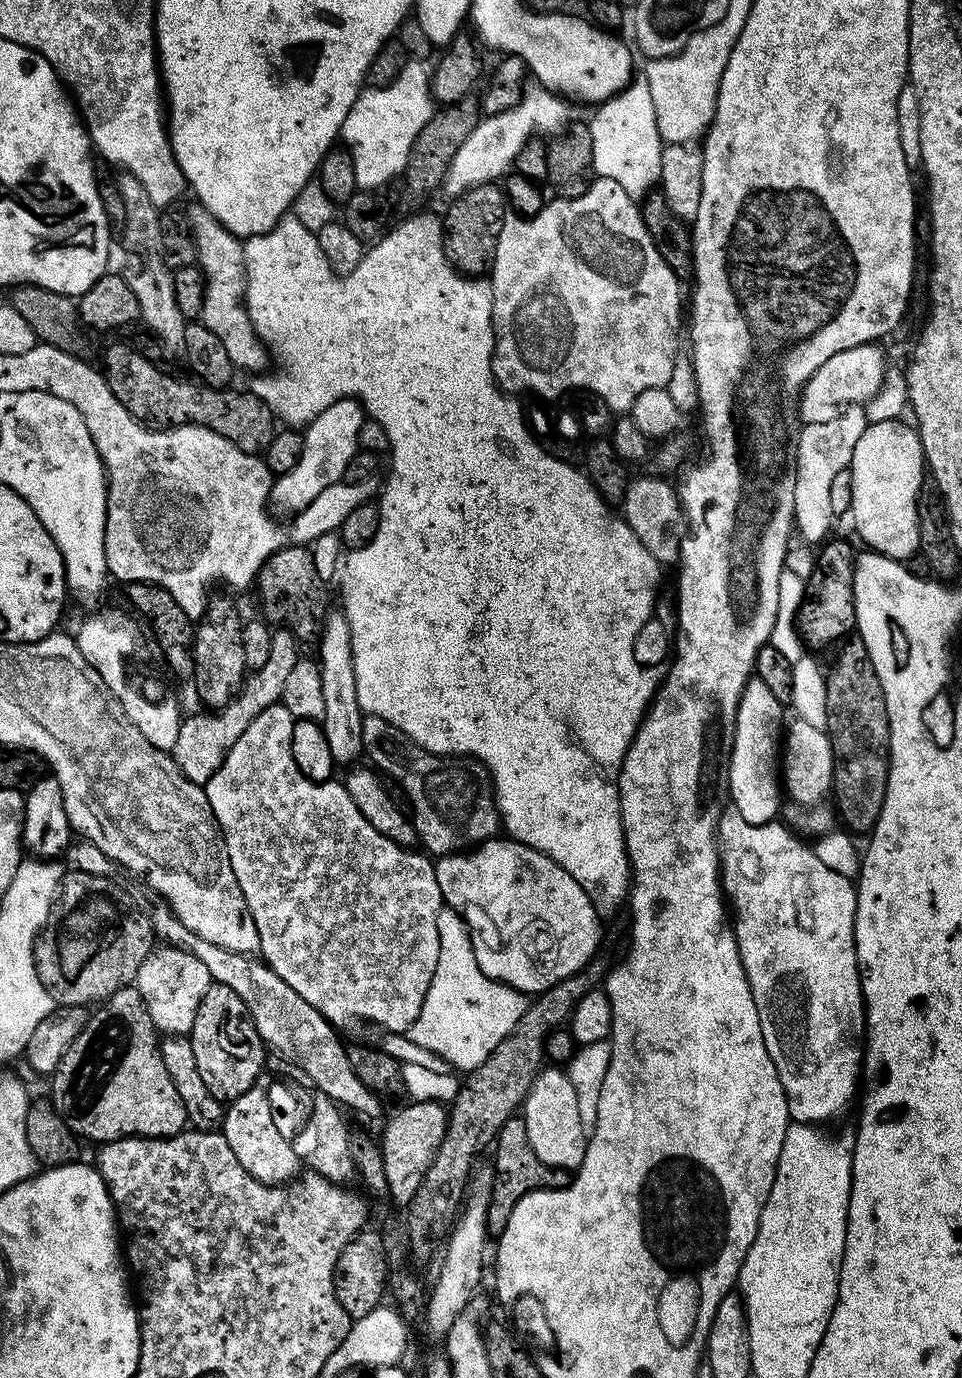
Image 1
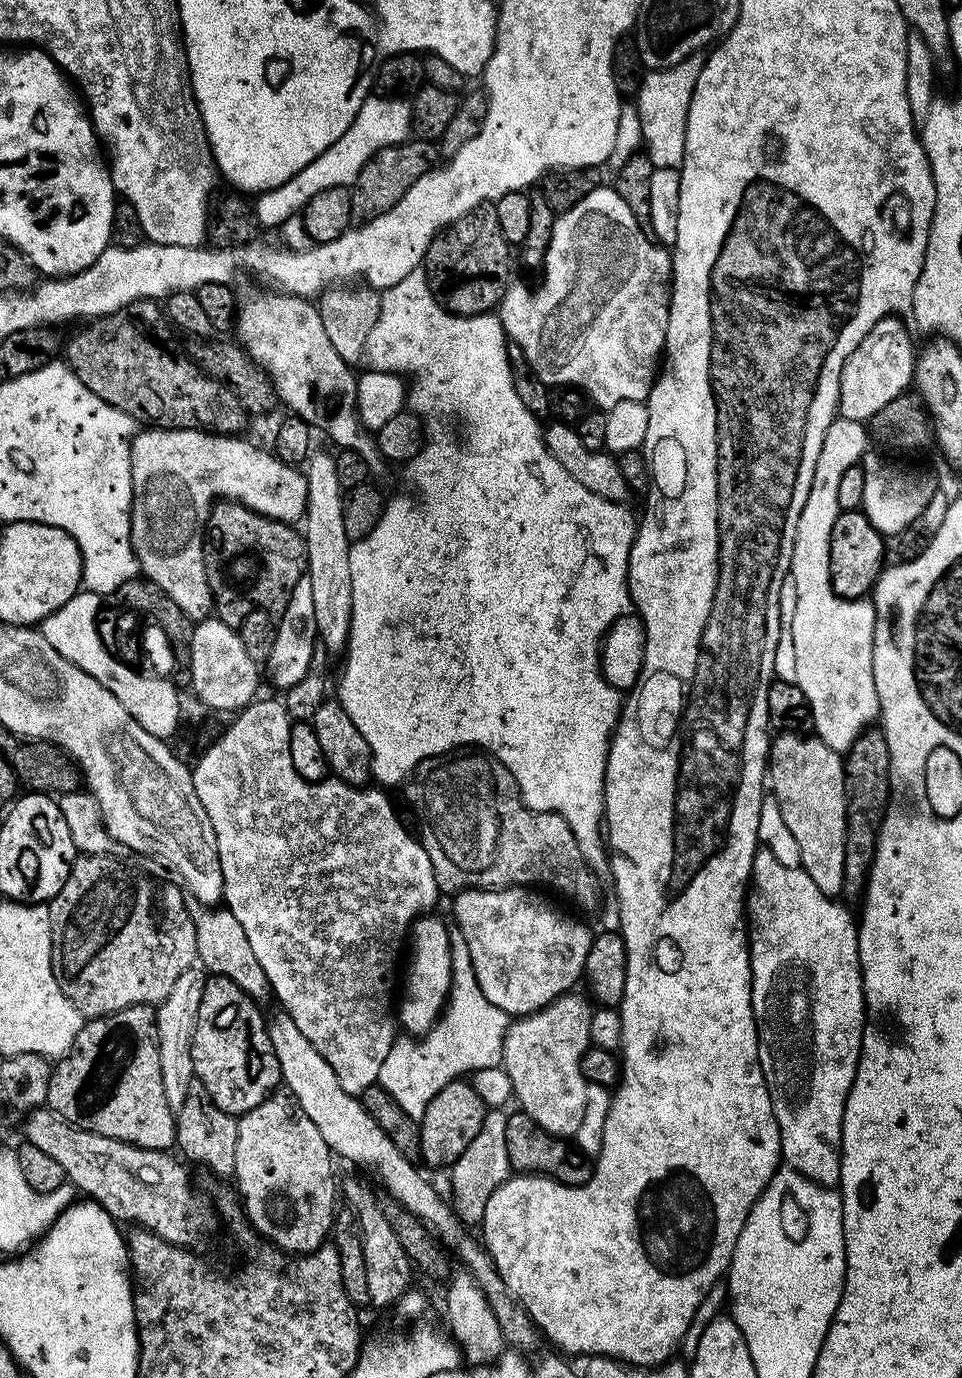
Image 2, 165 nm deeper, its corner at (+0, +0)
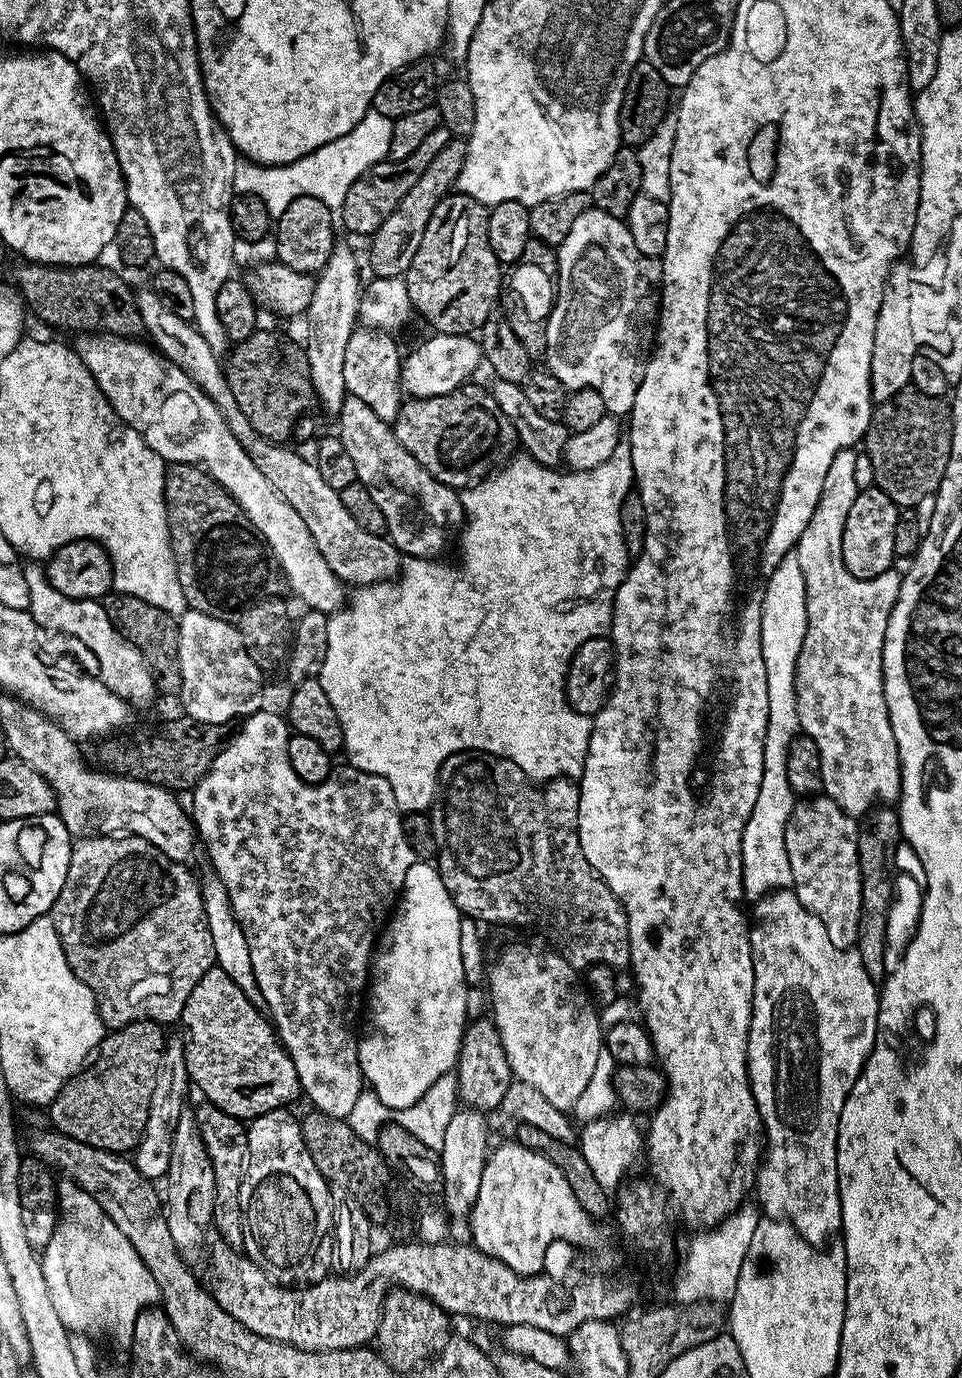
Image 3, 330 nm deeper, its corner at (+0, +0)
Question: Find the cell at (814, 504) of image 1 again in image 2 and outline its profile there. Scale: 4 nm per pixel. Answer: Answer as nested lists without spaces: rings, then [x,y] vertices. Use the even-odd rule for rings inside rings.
[[[837,418],[833,420],[832,425],[826,430],[826,438],[822,438],[822,451],[818,454],[818,466],[814,466],[814,482],[810,482],[810,494],[806,494],[806,506],[802,506],[802,514],[798,514],[798,530],[794,530],[794,550],[792,551],[792,566],[790,575],[792,576],[795,589],[797,590],[797,605],[794,607],[794,618],[792,619],[792,634],[795,651],[795,673],[797,674],[796,685],[802,690],[802,694],[808,703],[808,709],[812,711],[812,726],[815,735],[822,742],[826,742],[826,746],[830,746],[830,750],[844,754],[847,753],[848,747],[862,735],[867,732],[869,727],[877,723],[880,714],[880,699],[878,698],[878,690],[874,686],[874,622],[876,621],[876,611],[872,605],[871,599],[847,600],[838,594],[834,594],[832,583],[830,582],[830,530],[834,530],[834,522],[838,522],[841,509],[838,506],[838,486],[846,470],[850,470],[850,466],[860,464],[866,453],[869,451],[870,432],[867,427],[859,420],[845,420]]]

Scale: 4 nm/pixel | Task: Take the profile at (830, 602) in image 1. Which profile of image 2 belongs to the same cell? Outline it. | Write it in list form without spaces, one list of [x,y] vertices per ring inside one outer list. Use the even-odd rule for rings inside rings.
[[[862,510],[841,511],[834,530],[830,530],[830,582],[834,594],[847,600],[862,600],[876,587],[876,579],[885,567],[885,537]]]

